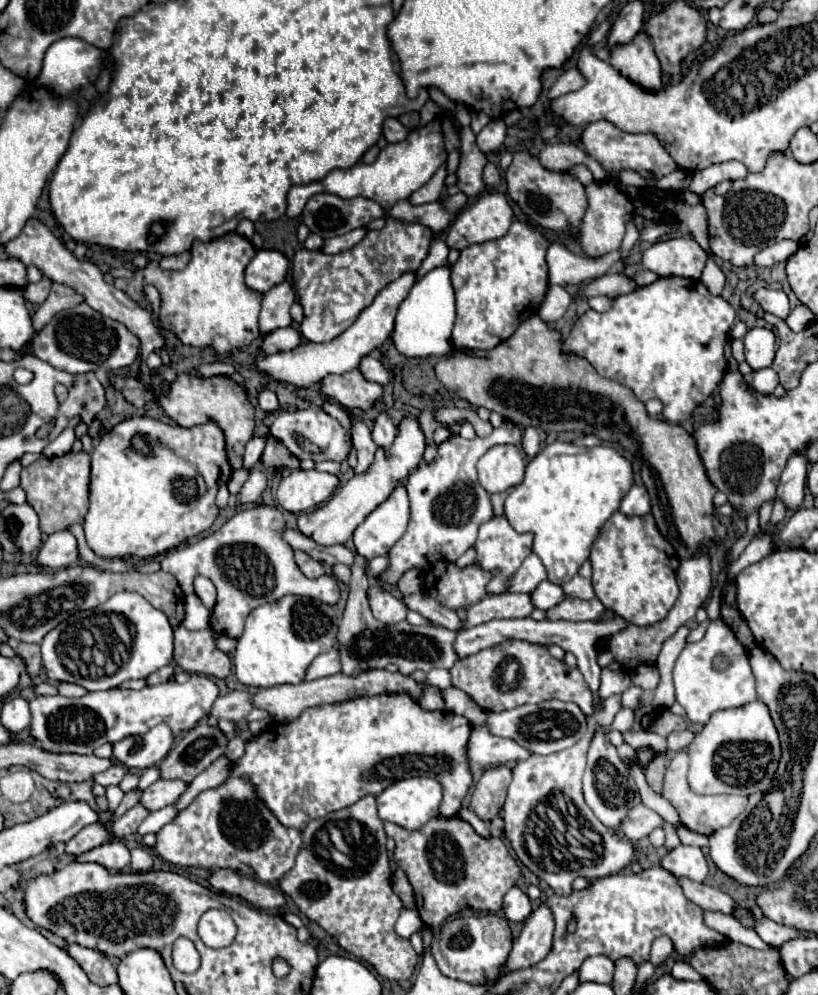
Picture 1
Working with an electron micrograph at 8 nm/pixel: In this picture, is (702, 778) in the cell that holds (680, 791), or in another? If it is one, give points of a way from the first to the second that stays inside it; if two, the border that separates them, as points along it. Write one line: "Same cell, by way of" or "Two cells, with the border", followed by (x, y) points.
Two cells, with the border (686, 750), (689, 756), (687, 781), (690, 785), (690, 788), (692, 789), (692, 792), (695, 792), (699, 795), (731, 794), (747, 797)

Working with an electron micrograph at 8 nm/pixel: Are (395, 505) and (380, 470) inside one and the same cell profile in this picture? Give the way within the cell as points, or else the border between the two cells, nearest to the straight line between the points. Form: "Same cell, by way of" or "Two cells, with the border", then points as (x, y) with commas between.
Two cells, with the border (351, 542), (354, 530), (368, 517), (368, 514), (371, 514), (380, 504), (383, 504), (399, 483), (404, 482)

